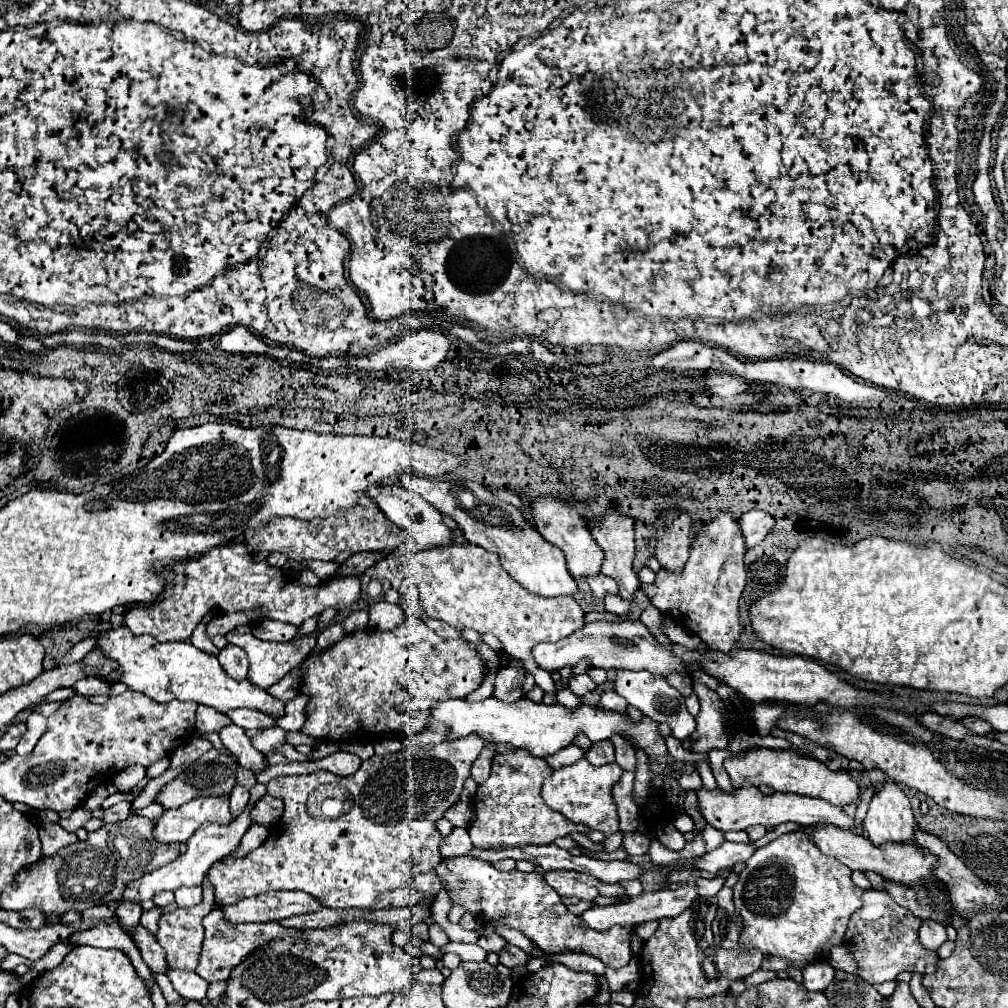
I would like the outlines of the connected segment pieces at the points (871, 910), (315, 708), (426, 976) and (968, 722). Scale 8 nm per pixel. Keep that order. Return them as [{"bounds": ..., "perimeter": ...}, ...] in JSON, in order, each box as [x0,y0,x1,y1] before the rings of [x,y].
[{"bounds":[843,889,939,985],"perimeter":[[[867,889],[861,901],[863,905],[859,911],[851,915],[849,927],[843,937],[843,947],[847,947],[849,953],[855,957],[859,977],[875,985],[875,983],[895,981],[897,975],[903,971],[921,973],[921,975],[935,971],[939,957],[935,951],[929,951],[921,945],[919,917],[915,917],[909,909],[897,905],[895,899],[891,899],[891,895],[887,895],[885,891]]]},{"bounds":[301,617,485,743],"perimeter":[[[407,617],[393,631],[359,631],[345,635],[339,643],[329,647],[323,653],[311,653],[303,665],[303,683],[301,691],[311,695],[305,707],[305,725],[303,733],[315,739],[343,741],[359,739],[375,743],[375,739],[385,739],[389,735],[413,737],[427,727],[427,711],[439,701],[449,697],[467,697],[475,691],[485,675],[485,665],[479,659],[475,647],[465,639],[439,639],[423,619]]]},{"bounds":[415,969,445,985],"perimeter":[[[429,969],[429,971],[421,971],[419,975],[415,975],[415,981],[419,983],[431,983],[431,985],[441,985],[445,981],[443,973],[439,969]]]},{"bounds":[961,717,993,735],"perimeter":[[[965,717],[963,721],[961,721],[973,735],[989,735],[993,729],[991,729],[991,725],[987,723],[987,721],[983,721],[983,719],[975,719],[975,717]]]}]

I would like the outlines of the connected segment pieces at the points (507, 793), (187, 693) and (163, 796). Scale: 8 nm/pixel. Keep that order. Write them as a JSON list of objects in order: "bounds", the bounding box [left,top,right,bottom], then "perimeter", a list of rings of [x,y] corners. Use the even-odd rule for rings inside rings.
[{"bounds":[469,749,589,851],"perimeter":[[[523,749],[495,755],[489,779],[477,787],[477,793],[473,797],[475,821],[469,827],[473,847],[501,851],[525,845],[547,845],[557,837],[565,837],[567,833],[589,831],[589,827],[571,823],[561,813],[549,809],[541,799],[543,779],[551,775],[551,771],[553,769],[545,763],[545,759],[539,759]]]},{"bounds":[91,623,285,717],"perimeter":[[[99,623],[91,635],[97,635],[97,645],[119,663],[121,677],[129,689],[145,693],[147,697],[169,703],[173,699],[179,701],[193,701],[199,705],[207,705],[217,709],[219,713],[227,713],[231,709],[249,707],[263,711],[271,717],[283,717],[285,715],[285,701],[273,697],[267,689],[261,689],[253,685],[249,679],[233,679],[227,675],[227,671],[219,665],[217,655],[211,655],[207,651],[197,649],[193,643],[159,643],[151,635],[133,635],[125,625],[117,629],[109,629],[109,623]]]},{"bounds":[155,755,239,809],"perimeter":[[[219,755],[211,763],[189,771],[183,779],[173,779],[155,801],[165,809],[175,809],[195,797],[229,797],[235,787],[237,767],[239,763],[231,755]]]}]

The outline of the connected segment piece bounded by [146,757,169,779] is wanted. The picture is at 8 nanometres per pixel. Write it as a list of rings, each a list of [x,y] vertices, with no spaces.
[[[165,757],[163,760],[159,760],[152,765],[150,765],[146,770],[146,775],[150,779],[154,779],[164,773],[169,767],[169,757]]]

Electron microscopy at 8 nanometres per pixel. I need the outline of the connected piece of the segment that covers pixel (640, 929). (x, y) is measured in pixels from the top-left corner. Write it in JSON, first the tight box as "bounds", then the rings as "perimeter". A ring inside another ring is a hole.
{"bounds":[635,921,659,941],"perimeter":[[[648,921],[638,925],[635,931],[640,938],[646,941],[653,935],[653,933],[655,933],[655,931],[658,929],[658,926],[659,921]]]}

